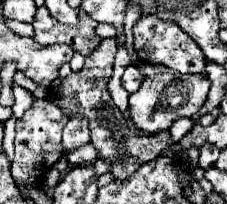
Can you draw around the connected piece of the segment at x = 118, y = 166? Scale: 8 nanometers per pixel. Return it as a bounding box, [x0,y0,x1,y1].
[46,39,172,181]

